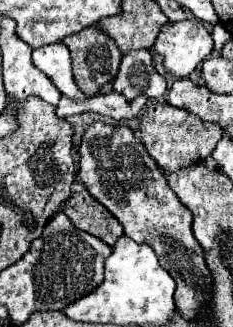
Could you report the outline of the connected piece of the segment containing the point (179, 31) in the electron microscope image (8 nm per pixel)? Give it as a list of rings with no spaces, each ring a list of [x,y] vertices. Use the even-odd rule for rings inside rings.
[[[197,18],[169,22],[155,40],[155,50],[165,58],[165,70],[175,78],[187,78],[211,52],[211,32]]]

